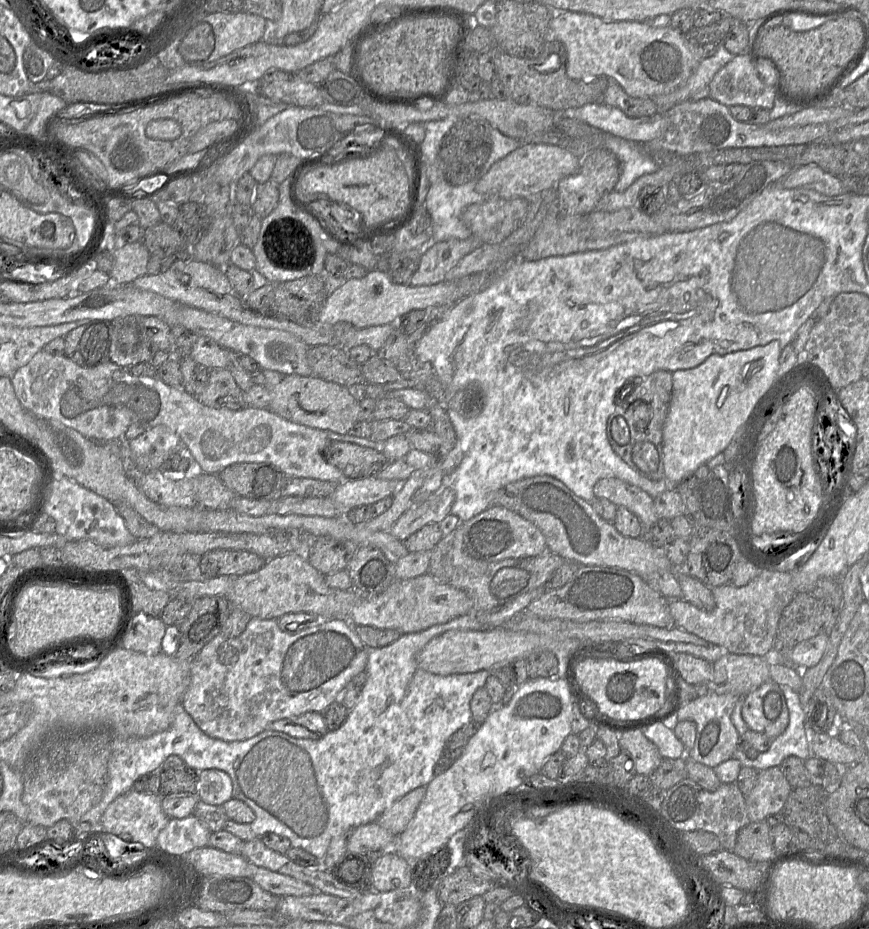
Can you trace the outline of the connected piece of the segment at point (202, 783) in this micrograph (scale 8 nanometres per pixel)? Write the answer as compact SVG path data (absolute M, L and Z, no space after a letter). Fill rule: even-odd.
M216 769L199 772L196 796L205 804L222 806L233 798L230 777L225 772Z

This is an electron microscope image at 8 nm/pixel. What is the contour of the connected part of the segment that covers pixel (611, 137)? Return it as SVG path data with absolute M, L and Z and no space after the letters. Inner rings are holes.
M604 133L600 147L612 152L620 164L620 177L614 187L615 192L623 192L641 176L655 173L661 169L643 150L642 144L626 141L614 134Z

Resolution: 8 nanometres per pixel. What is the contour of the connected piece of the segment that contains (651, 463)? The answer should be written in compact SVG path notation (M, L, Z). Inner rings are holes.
M657 370L637 381L629 391L621 393L617 399L615 397L615 409L606 425L606 434L614 452L633 470L650 480L659 480L664 477L662 437L672 397L672 373L667 370Z

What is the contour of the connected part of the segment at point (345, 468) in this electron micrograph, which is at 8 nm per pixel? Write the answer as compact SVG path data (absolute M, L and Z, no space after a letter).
M339 441L327 444L323 458L342 472L345 481L377 476L392 463L382 451Z

